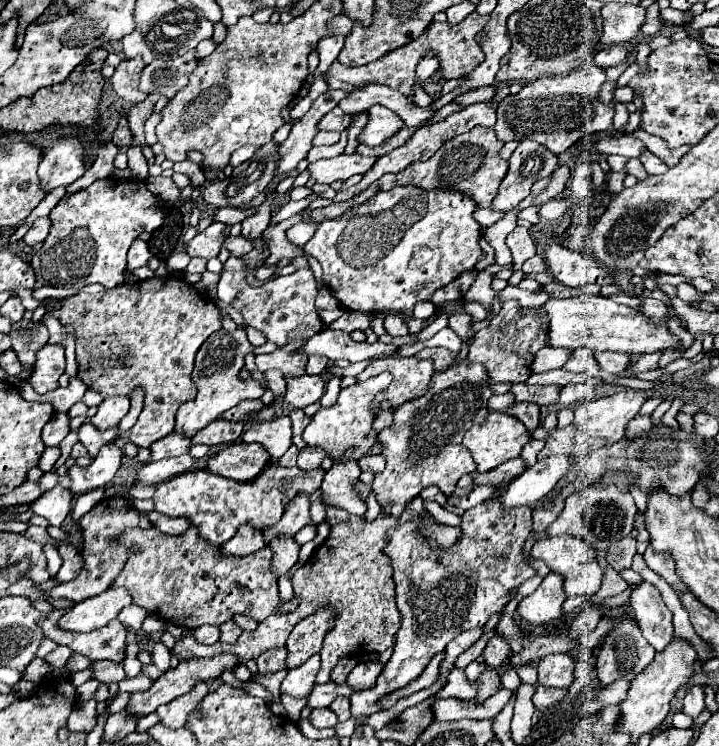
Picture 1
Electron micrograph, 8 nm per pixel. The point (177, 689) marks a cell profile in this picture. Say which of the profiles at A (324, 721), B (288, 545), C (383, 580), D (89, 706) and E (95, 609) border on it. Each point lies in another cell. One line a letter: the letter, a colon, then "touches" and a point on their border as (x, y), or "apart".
A: apart
B: apart
C: touches (215, 655)
D: apart
E: apart

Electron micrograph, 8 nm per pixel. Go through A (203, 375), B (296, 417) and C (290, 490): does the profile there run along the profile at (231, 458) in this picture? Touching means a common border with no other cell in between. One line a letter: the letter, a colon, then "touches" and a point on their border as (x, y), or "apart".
A: apart
B: apart
C: touches (234, 479)

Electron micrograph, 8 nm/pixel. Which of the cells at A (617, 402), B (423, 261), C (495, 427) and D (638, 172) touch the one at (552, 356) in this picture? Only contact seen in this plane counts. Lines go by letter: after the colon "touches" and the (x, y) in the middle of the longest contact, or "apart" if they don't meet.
A: apart
B: apart
C: apart
D: apart

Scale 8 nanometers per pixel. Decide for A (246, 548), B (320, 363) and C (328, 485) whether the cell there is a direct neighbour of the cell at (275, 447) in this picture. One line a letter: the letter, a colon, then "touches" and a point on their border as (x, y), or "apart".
A: apart
B: apart
C: apart

